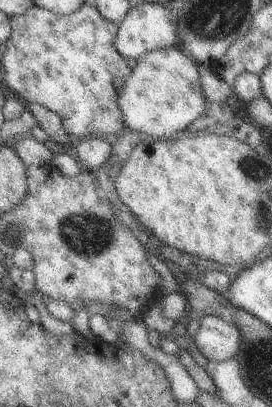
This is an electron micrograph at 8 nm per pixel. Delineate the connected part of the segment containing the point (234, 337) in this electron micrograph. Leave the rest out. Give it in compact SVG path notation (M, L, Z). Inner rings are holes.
M207 315L202 318L194 340L205 358L221 362L236 356L243 346L243 337L238 326L220 316Z

